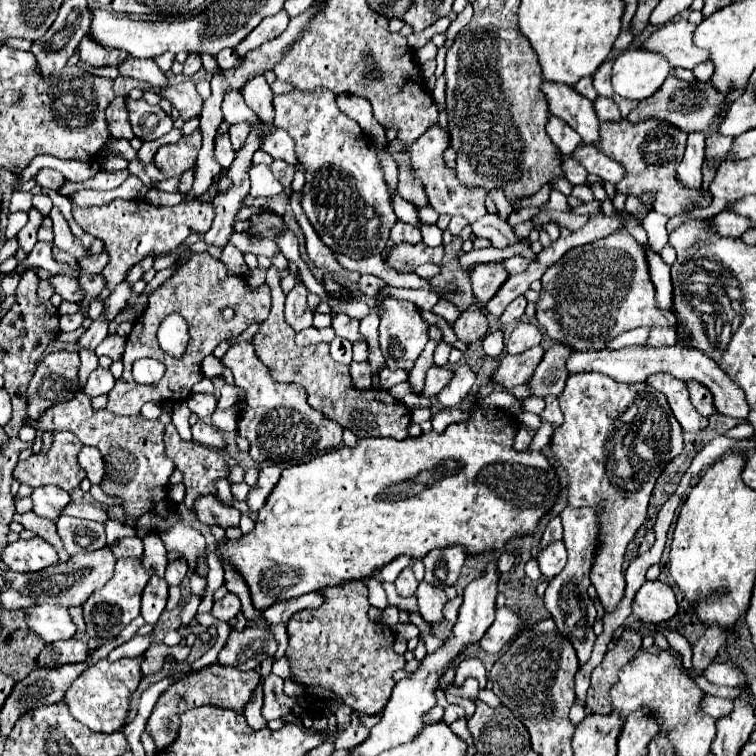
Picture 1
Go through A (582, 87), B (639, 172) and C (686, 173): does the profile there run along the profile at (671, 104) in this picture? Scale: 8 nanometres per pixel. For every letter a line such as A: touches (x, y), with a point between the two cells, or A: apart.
A: apart
B: touches (661, 120)
C: touches (696, 132)

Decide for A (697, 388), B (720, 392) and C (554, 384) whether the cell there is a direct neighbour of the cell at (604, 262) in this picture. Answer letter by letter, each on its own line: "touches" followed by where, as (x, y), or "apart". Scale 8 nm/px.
A: apart
B: touches (589, 350)
C: touches (565, 344)

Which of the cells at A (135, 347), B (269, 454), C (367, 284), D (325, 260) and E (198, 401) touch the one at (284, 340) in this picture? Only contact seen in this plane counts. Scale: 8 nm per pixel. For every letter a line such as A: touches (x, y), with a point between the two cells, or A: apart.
A: touches (271, 300)
B: touches (297, 384)
C: apart
D: apart
E: apart

